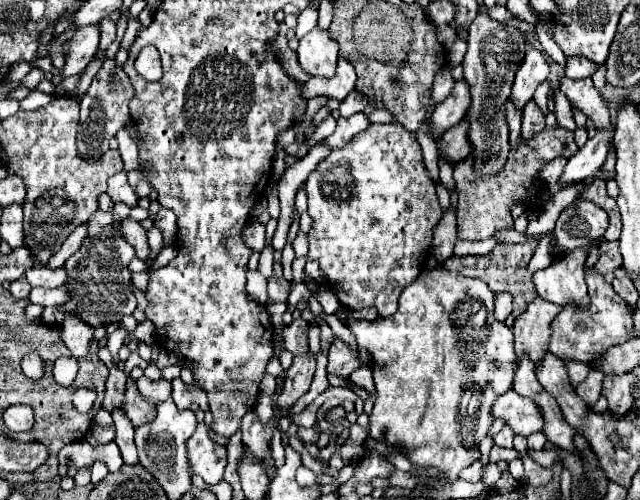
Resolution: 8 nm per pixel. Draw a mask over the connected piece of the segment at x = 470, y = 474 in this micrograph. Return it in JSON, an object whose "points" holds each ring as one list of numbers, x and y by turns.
{"points":[[475,461,471,467,463,469,463,471,459,473,459,477,461,477,461,479,465,479,465,481,471,481,471,483,477,483,477,481,481,479,481,469,483,469,481,461]]}

